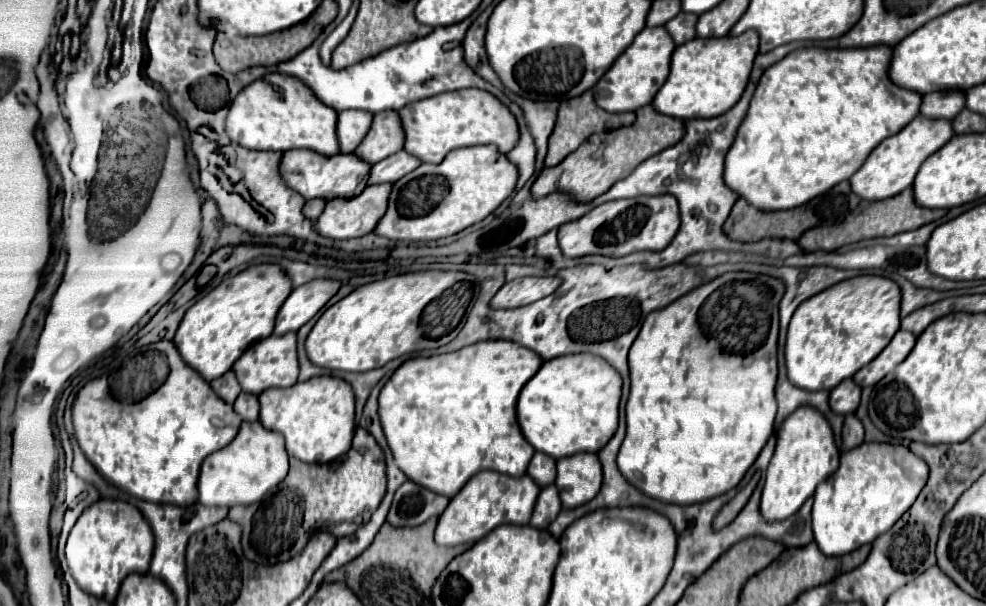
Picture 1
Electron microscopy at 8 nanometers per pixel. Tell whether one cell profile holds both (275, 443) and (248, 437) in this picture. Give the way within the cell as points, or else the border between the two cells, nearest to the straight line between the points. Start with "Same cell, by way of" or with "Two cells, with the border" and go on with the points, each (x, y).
Same cell, by way of (261, 439)

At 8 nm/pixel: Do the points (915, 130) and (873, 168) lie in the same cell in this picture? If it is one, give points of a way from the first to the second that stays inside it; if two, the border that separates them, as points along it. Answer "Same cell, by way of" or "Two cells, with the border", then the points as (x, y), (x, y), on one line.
Same cell, by way of (884, 175)

